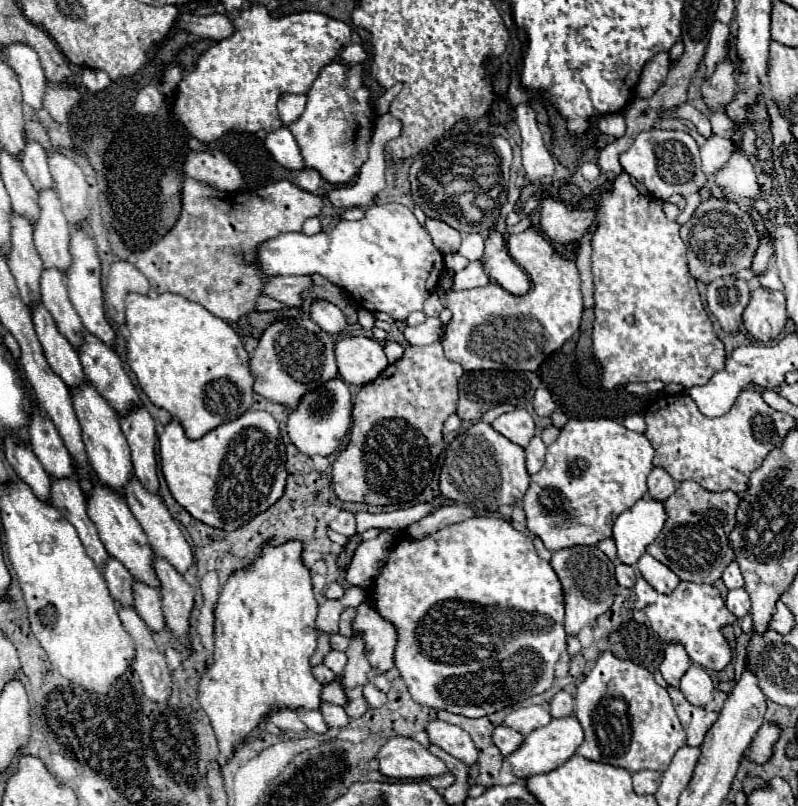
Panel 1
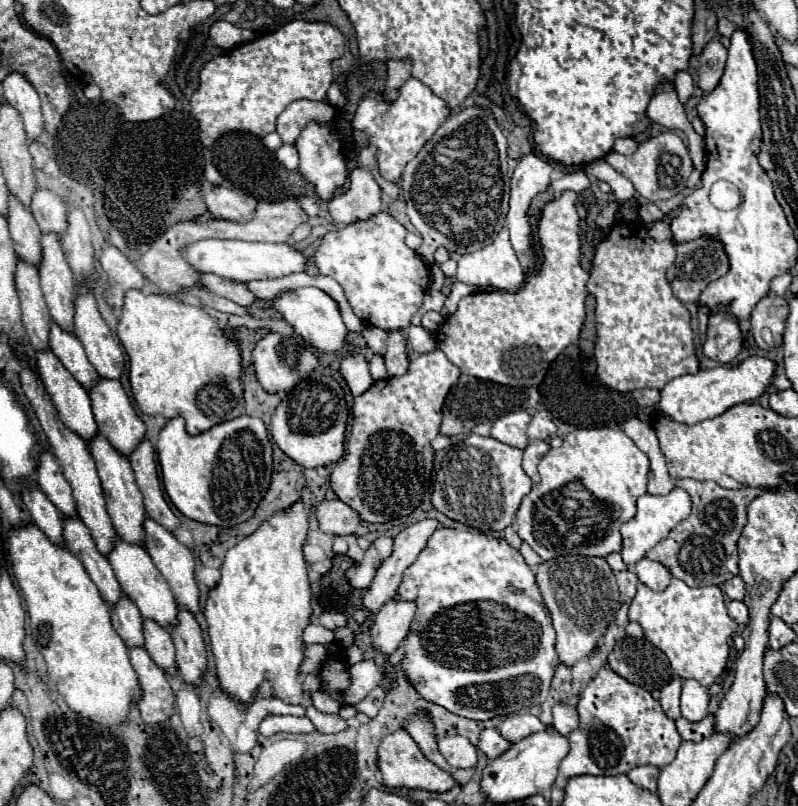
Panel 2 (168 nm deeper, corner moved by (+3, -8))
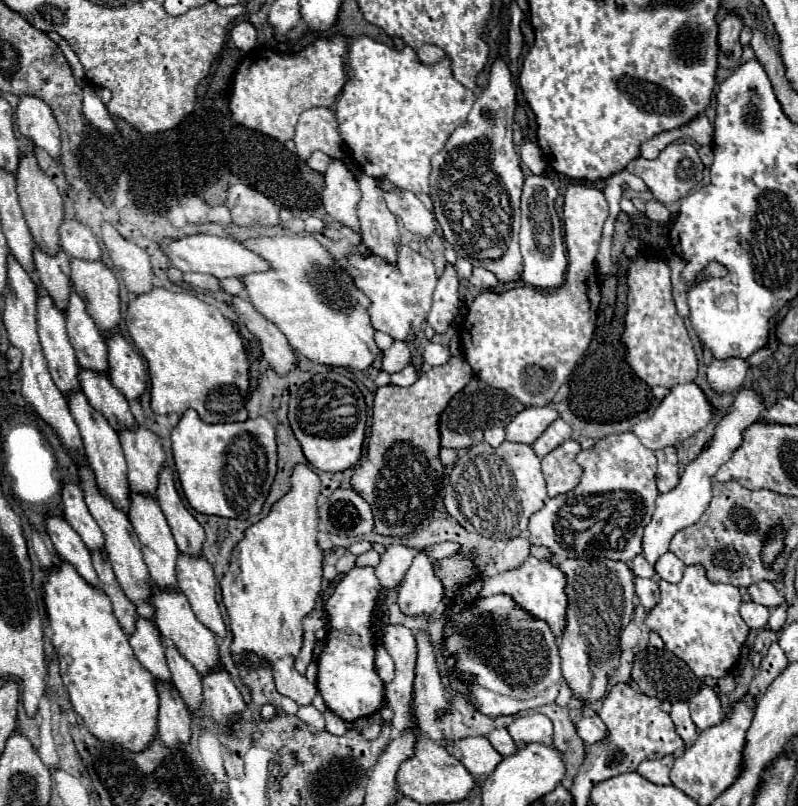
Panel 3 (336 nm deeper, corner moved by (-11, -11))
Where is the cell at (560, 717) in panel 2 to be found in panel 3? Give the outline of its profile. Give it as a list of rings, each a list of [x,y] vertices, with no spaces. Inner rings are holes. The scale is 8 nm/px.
[[[585,712],[577,722],[577,734],[585,744],[595,744],[607,736],[607,726],[595,712]]]

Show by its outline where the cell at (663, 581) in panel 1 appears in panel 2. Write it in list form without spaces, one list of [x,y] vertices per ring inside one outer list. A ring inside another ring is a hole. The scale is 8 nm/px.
[[[643,557],[641,561],[637,561],[635,567],[633,567],[633,571],[637,573],[639,581],[645,583],[647,587],[651,587],[653,591],[663,591],[669,585],[669,581],[671,581],[669,569],[663,567],[661,563],[657,563],[657,561],[647,559],[647,557]]]

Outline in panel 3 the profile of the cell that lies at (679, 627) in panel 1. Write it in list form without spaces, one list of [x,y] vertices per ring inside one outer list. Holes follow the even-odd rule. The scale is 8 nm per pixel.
[[[691,564],[685,568],[685,574],[679,584],[661,580],[661,600],[647,614],[645,624],[657,632],[667,650],[681,658],[699,680],[711,676],[725,676],[741,654],[741,646],[747,640],[749,626],[739,616],[741,592],[733,584],[715,584],[705,576],[701,564]]]

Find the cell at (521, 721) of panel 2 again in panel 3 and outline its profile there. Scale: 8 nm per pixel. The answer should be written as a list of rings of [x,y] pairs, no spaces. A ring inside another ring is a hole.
[[[527,714],[527,716],[517,716],[509,726],[507,726],[513,742],[517,748],[523,748],[531,742],[551,746],[551,736],[553,736],[553,724],[545,714]]]

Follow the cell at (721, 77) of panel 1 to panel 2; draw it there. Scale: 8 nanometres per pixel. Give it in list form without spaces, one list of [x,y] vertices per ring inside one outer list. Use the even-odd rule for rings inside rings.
[[[715,37],[707,43],[707,47],[703,49],[703,53],[697,59],[701,65],[699,67],[699,87],[703,89],[703,93],[711,93],[719,85],[721,75],[725,71],[727,49]]]

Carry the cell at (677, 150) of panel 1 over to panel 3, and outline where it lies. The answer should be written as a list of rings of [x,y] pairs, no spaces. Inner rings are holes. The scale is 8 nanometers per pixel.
[[[675,142],[675,144],[669,144],[661,154],[659,158],[655,160],[645,160],[645,158],[635,158],[633,162],[629,162],[627,170],[631,174],[637,174],[645,180],[645,184],[649,186],[649,190],[653,192],[655,200],[663,202],[663,204],[669,204],[669,202],[675,202],[675,200],[681,200],[683,196],[687,196],[703,178],[703,162],[697,154],[697,150],[689,144],[689,142]]]

